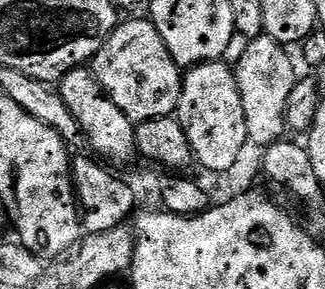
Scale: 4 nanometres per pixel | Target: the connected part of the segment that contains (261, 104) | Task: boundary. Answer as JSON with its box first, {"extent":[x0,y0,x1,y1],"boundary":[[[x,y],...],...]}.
{"extent":[236,37,296,149],"boundary":[[[269,37],[251,39],[248,49],[244,49],[240,61],[236,64],[238,88],[240,89],[240,97],[244,101],[244,117],[248,121],[248,137],[251,144],[259,143],[259,148],[262,149],[269,147],[272,143],[279,142],[285,136],[282,134],[287,134],[288,131],[286,106],[288,105],[288,93],[292,93],[296,82],[296,74],[294,75],[294,63],[286,51],[289,50],[283,44],[277,43],[275,39]]]}

